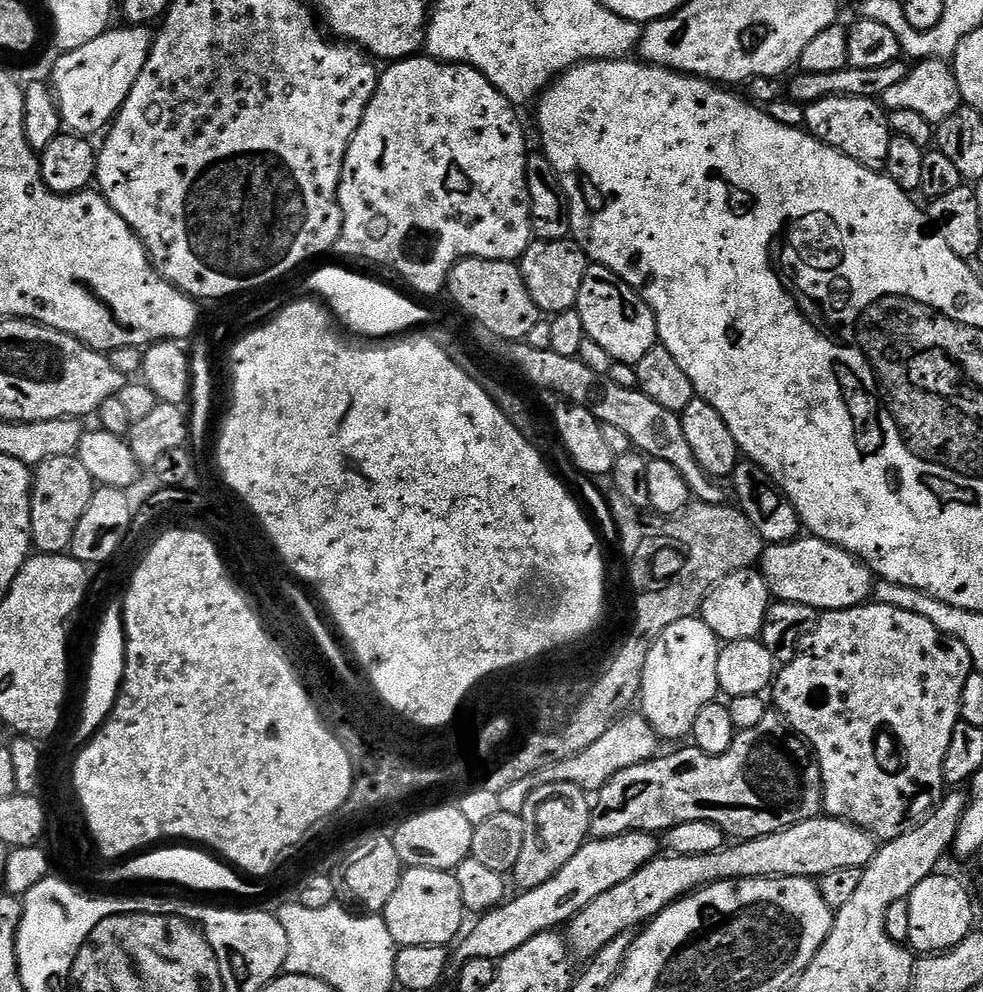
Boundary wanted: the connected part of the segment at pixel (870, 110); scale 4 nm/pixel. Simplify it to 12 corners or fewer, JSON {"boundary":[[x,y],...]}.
{"boundary":[[875,99],[807,105],[804,128],[854,162],[883,169],[893,137]]}

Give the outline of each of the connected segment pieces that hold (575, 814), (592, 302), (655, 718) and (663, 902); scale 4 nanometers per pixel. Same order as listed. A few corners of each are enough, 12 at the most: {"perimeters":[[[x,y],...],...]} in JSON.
{"perimeters":[[[540,784],[522,813],[517,889],[550,882],[590,839],[589,793]],[[589,263],[575,310],[589,340],[635,365],[658,343],[656,315]],[[696,616],[666,626],[640,679],[657,736],[685,739],[717,699],[722,642]],[[821,814],[708,854],[660,854],[567,921],[591,958],[719,880],[865,869],[876,837]]]}

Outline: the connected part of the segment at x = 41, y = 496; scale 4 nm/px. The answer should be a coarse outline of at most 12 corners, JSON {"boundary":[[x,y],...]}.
{"boundary":[[79,455],[32,472],[35,551],[64,554],[98,485]]}

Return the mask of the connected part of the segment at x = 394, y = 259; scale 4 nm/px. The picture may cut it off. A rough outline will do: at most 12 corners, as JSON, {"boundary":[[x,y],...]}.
{"boundary":[[389,63],[346,150],[335,255],[443,293],[534,237],[514,105]]}

